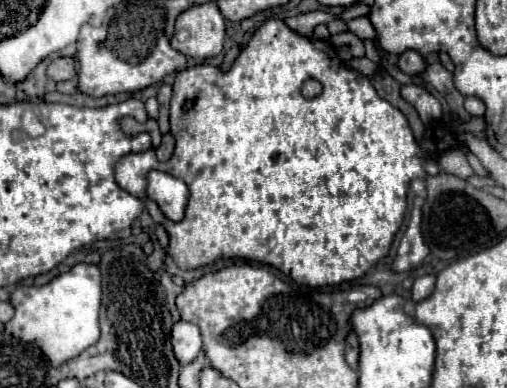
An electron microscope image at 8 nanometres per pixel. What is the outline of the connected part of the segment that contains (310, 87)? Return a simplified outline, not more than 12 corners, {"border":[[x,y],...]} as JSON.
{"border":[[315,79],[306,80],[301,89],[305,99],[317,97],[322,91]]}

